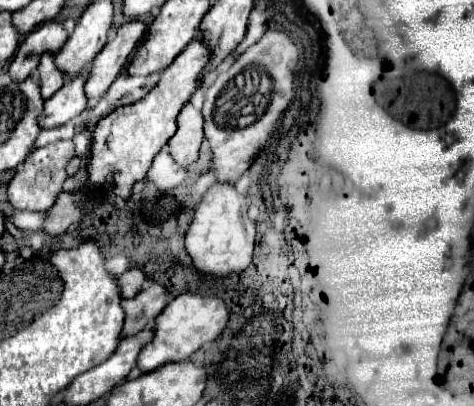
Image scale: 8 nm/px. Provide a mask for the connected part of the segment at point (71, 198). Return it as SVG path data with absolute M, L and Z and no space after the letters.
M61 193L57 197L57 203L49 209L45 223L43 223L43 231L47 235L61 235L67 231L69 225L79 223L81 221L81 205L75 201L75 195L71 193Z

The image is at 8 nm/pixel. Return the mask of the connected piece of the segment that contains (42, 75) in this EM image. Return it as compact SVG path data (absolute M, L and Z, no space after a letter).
M45 53L41 57L37 73L39 73L39 87L41 87L41 97L43 99L49 99L65 83L65 77L63 77L61 71L57 71L51 53Z

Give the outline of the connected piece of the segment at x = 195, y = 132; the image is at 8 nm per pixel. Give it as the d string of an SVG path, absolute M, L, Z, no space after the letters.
M187 103L177 115L177 133L169 139L169 153L179 167L189 167L197 161L203 139L203 115Z

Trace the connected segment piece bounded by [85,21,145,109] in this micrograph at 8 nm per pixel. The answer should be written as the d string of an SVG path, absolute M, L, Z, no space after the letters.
M129 21L117 31L115 39L109 41L95 57L85 81L85 95L89 99L87 109L93 109L95 103L107 93L109 85L119 77L123 65L127 63L143 33L145 25L141 21Z

